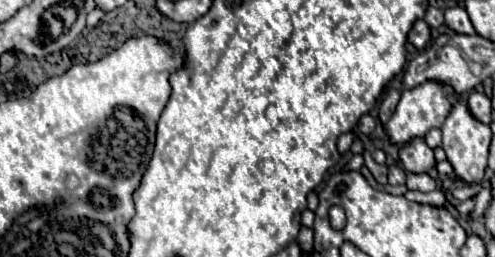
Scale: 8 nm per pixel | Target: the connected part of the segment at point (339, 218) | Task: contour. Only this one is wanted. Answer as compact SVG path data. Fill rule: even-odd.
M334 205L330 209L330 223L332 223L332 229L336 229L336 231L342 231L346 227L346 213L342 207Z

